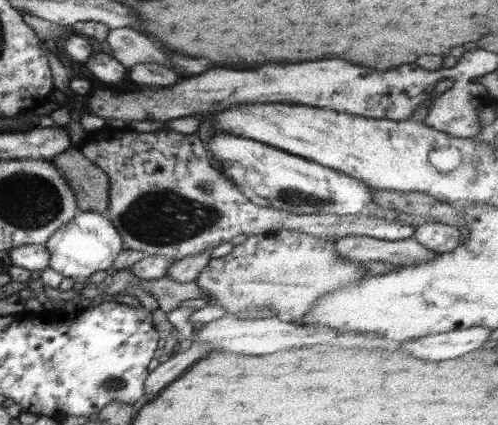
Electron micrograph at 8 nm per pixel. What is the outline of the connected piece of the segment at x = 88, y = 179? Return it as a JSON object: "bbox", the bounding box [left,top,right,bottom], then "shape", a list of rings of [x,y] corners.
{"bbox":[51,146,109,213],"shape":[[[78,146],[71,147],[51,158],[57,170],[67,178],[77,196],[82,211],[101,213],[109,211],[109,176],[81,153]]]}

